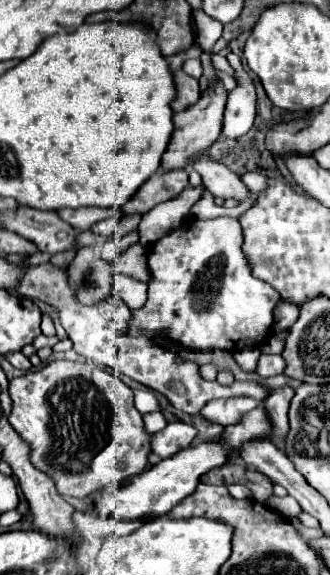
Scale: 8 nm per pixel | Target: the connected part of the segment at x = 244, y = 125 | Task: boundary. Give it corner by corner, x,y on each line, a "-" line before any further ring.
230,53
228,63
234,69
234,77
238,85
228,91
226,111
224,111
224,129
222,135
228,139
238,139
248,133
248,129
254,123
256,115
256,87
252,77
242,67
242,61
238,55

